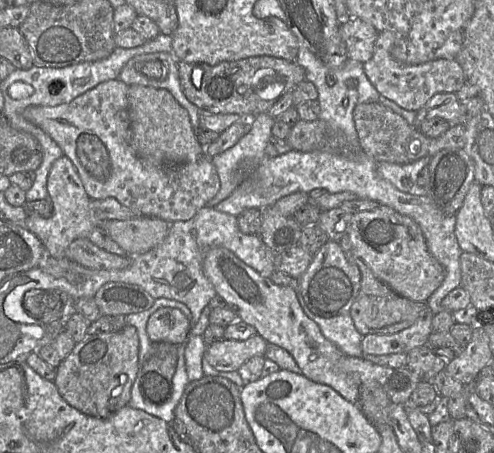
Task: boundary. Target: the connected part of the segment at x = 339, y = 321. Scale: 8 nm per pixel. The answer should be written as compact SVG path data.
M299 290L297 291L297 298L304 313L319 326L326 339L335 344L344 355L362 358L361 342L363 335L356 329L350 313L323 318L310 311Z

